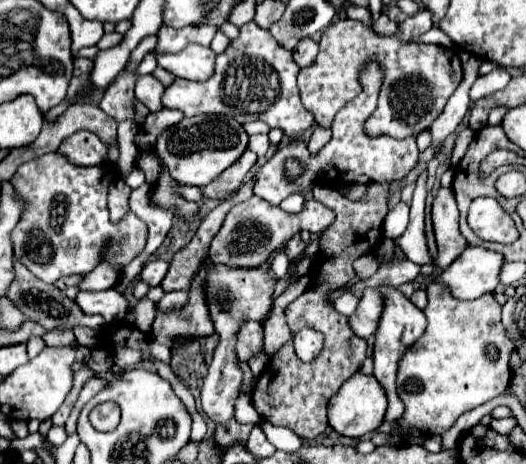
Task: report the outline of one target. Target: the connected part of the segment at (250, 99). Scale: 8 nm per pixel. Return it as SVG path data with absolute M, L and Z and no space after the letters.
M249 22L239 28L239 36L231 40L227 50L217 56L215 74L205 82L175 80L165 89L162 102L165 108L181 110L183 116L195 114L223 114L241 124L263 120L269 128L279 128L291 140L297 140L313 126L313 116L303 108L297 88L299 66L291 52L283 50L275 38Z

